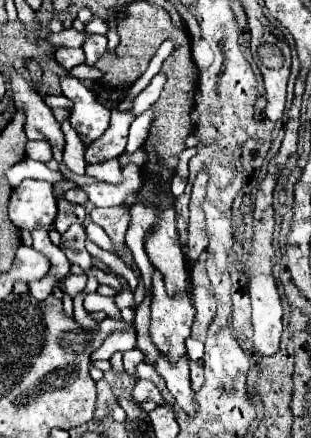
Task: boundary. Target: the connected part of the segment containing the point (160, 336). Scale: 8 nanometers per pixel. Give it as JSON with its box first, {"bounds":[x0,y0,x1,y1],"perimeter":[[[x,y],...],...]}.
{"bounds":[150,270,194,362],"perimeter":[[[158,270],[152,272],[152,320],[150,320],[150,336],[158,350],[166,350],[168,358],[176,362],[186,354],[184,340],[190,336],[194,306],[188,294],[178,292],[176,296],[168,296],[164,288],[162,274]]]}

